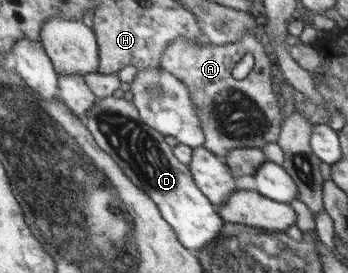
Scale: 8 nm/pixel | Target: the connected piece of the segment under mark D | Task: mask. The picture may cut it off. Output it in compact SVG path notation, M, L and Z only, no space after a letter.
M110 95L99 98L84 114L83 120L90 122L90 130L94 130L94 138L102 142L102 150L106 150L112 158L116 158L124 168L126 176L138 182L138 188L146 192L150 199L160 208L162 218L174 228L177 239L185 247L194 250L206 248L206 244L216 238L222 230L222 218L216 214L214 206L208 202L201 188L194 183L193 175L190 173L188 163L180 162L172 154L172 158L166 158L162 150L158 150L157 140L162 148L170 148L164 142L164 135L160 134L144 120L134 118L130 120L130 110L136 110L134 101L116 98Z

